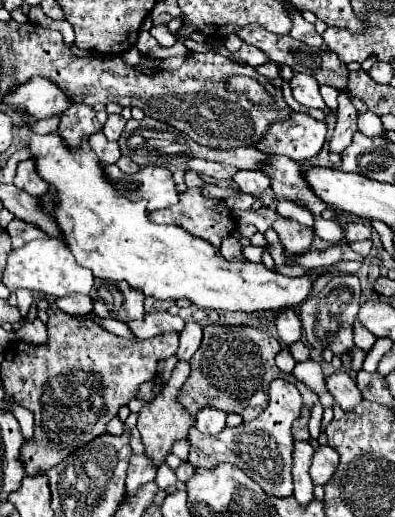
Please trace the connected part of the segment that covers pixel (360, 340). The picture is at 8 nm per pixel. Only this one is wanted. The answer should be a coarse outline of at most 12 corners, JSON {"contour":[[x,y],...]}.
{"contour":[[355,321],[355,345],[369,351],[375,335]]}

